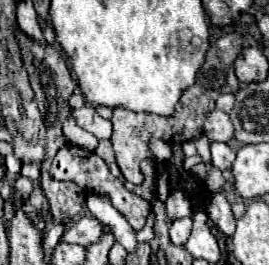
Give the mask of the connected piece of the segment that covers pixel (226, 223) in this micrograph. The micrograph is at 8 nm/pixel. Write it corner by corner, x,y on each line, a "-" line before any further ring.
212,194
212,198
208,200
208,216
210,220
216,224
216,228
228,238
228,242
232,240
232,232
236,230
236,220
232,216
230,210
230,202
226,200
224,194

